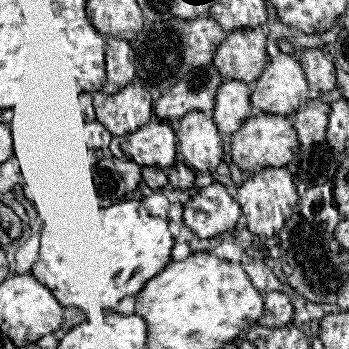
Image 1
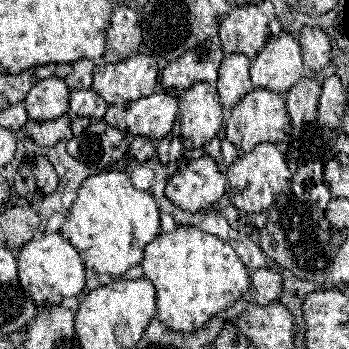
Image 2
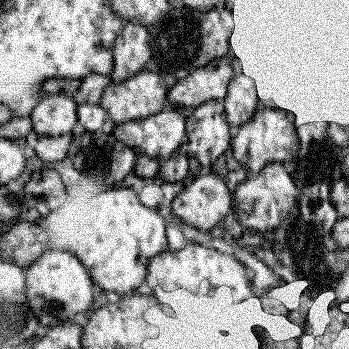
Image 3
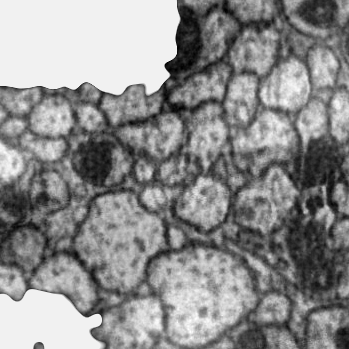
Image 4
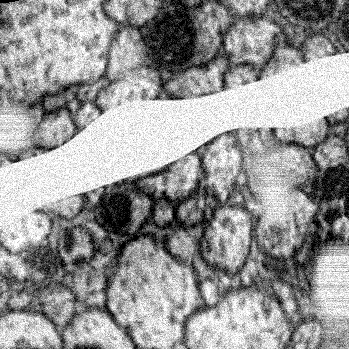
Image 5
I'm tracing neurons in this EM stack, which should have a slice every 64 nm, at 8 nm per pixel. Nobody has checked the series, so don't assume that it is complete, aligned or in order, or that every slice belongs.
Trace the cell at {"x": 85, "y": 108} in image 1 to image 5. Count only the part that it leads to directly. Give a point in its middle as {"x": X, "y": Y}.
{"x": 88, "y": 92}

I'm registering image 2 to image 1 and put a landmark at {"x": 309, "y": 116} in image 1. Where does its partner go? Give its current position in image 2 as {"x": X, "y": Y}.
{"x": 300, "y": 94}

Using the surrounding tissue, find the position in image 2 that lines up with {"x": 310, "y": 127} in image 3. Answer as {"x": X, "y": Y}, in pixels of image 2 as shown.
{"x": 302, "y": 108}

